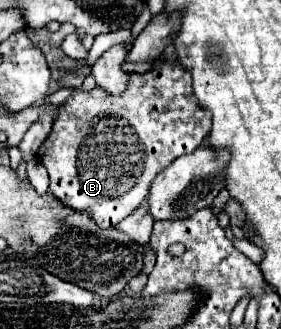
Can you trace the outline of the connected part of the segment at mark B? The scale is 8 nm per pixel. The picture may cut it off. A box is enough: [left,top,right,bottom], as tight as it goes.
[38,62,210,228]

